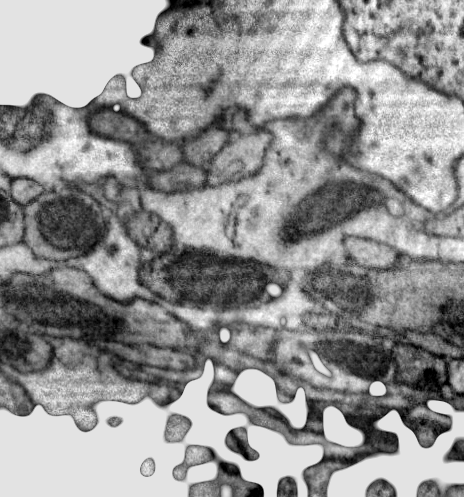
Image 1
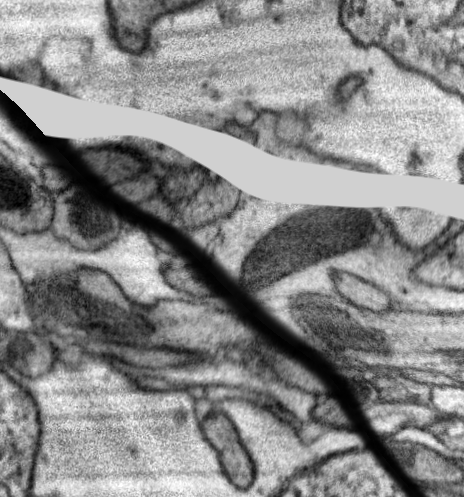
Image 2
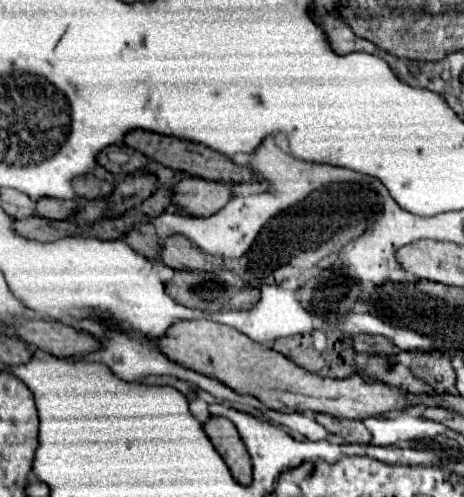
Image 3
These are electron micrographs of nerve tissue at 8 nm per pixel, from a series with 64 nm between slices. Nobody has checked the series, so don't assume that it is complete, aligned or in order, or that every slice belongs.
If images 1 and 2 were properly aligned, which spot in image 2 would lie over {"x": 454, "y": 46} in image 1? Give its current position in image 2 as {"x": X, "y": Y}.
{"x": 452, "y": 30}

